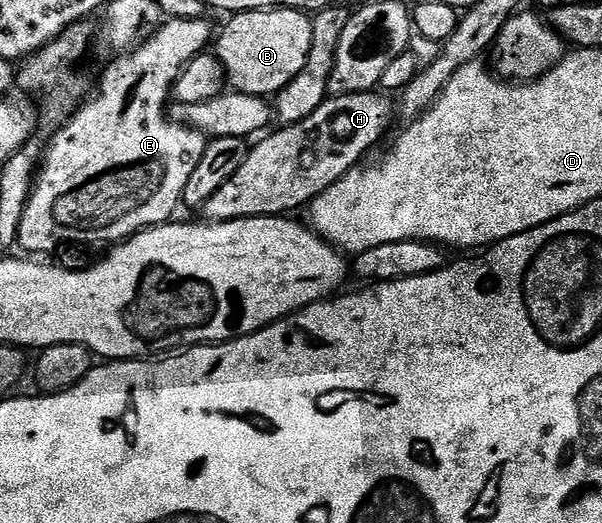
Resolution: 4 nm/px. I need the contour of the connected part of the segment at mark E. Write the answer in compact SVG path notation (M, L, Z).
M168 18L160 23L138 46L115 57L115 60L108 65L107 72L103 75L103 80L99 83L99 96L96 99L94 97L88 98L80 106L79 110L56 130L59 132L52 137L51 144L48 147L46 144L45 154L42 156L41 166L37 171L35 185L31 188L31 196L25 205L25 213L21 217L18 246L27 250L24 252L39 253L35 251L45 250L50 245L51 238L68 239L71 243L107 243L106 245L114 245L124 239L130 239L132 235L137 234L138 231L143 231L147 227L158 227L160 223L168 222L174 216L171 214L177 209L180 210L183 194L185 193L185 185L189 185L189 177L193 173L193 169L197 169L197 161L201 161L209 139L208 136L202 135L200 131L195 131L193 128L177 123L170 118L167 98L169 100L172 98L175 83L178 81L180 73L183 72L184 65L193 57L202 55L208 50L209 44L213 39L213 31L211 35L211 27L207 22L206 18Z

